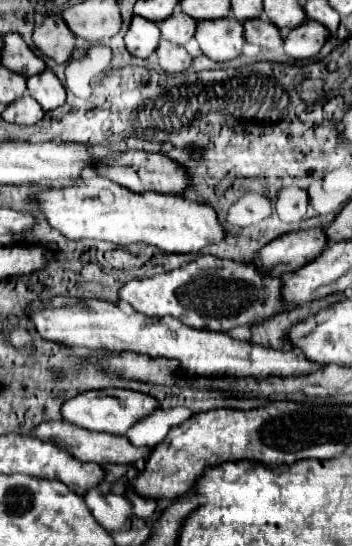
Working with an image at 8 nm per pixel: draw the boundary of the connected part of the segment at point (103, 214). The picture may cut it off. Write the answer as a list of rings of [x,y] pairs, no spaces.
[[[103,176],[79,178],[73,186],[41,192],[37,198],[39,198],[39,206],[41,206],[47,222],[55,230],[63,232],[69,240],[109,240],[119,246],[149,244],[149,246],[157,246],[163,252],[187,254],[187,252],[199,252],[211,244],[219,244],[227,236],[223,224],[219,222],[217,210],[205,202],[193,202],[193,200],[187,200],[187,198],[175,196],[175,194],[155,194],[155,192],[137,194]]]

